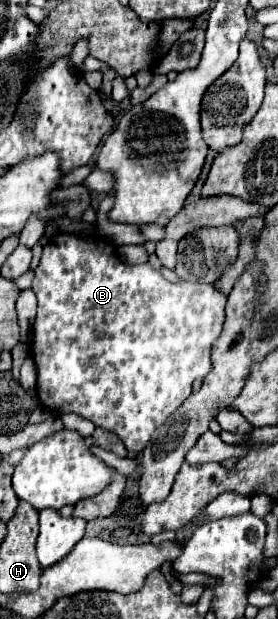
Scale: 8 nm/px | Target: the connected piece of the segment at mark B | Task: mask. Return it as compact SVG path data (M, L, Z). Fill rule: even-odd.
M59 233L43 247L41 263L39 263L39 267L35 271L35 279L33 279L33 293L37 295L39 307L37 307L37 319L35 319L35 325L33 325L31 351L33 351L35 365L37 365L37 395L39 395L41 403L57 415L77 413L77 415L93 421L97 427L113 431L115 435L119 435L119 439L125 443L125 447L129 451L143 451L145 445L149 443L151 435L155 433L155 429L159 425L163 425L167 421L167 417L191 395L193 381L201 379L209 373L209 369L211 369L209 351L211 351L213 341L217 339L217 335L223 329L225 301L227 301L227 297L221 295L219 291L215 291L213 285L191 283L191 281L171 283L171 281L163 279L163 275L159 271L155 271L149 263L145 263L145 265L125 265L115 255L115 251L111 249L109 243L105 243L99 237L79 235L79 233Z

